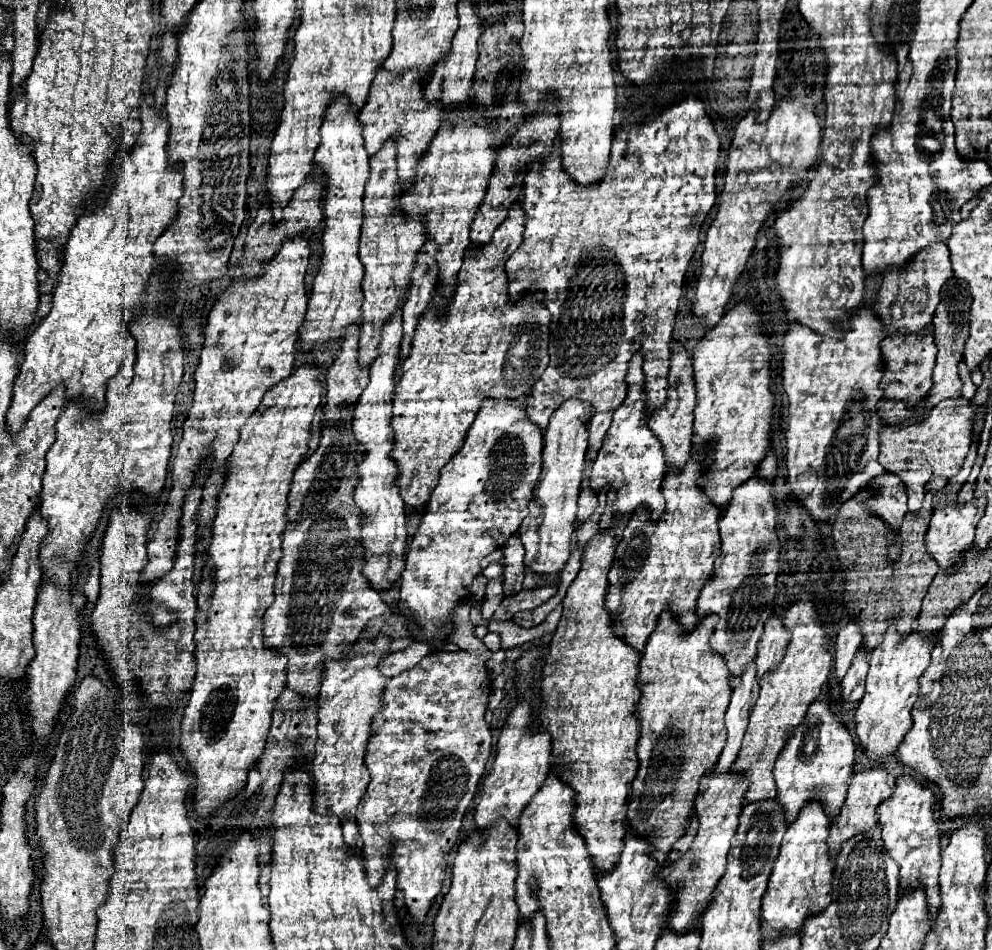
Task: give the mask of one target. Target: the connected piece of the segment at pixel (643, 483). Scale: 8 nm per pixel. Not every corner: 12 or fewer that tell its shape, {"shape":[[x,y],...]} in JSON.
{"shape":[[643,355],[597,453],[593,491],[625,493],[613,516],[665,507],[661,441],[649,415]]}

